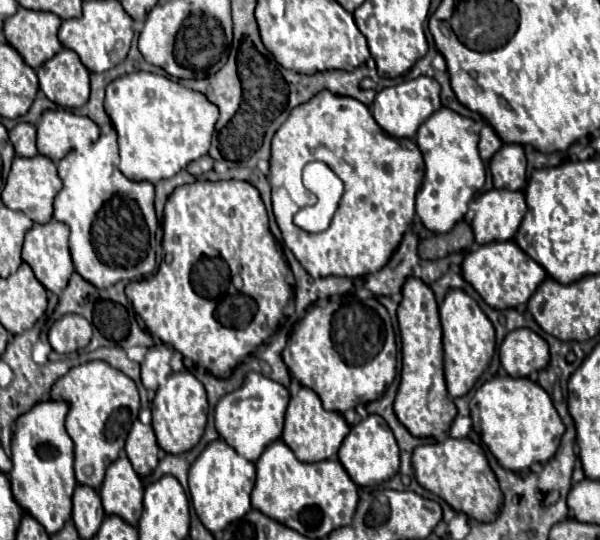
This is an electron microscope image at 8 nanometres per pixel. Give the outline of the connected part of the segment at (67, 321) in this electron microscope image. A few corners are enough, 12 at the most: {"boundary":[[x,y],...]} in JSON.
{"boundary":[[80,315],[58,319],[48,341],[56,353],[72,353],[92,339]]}

